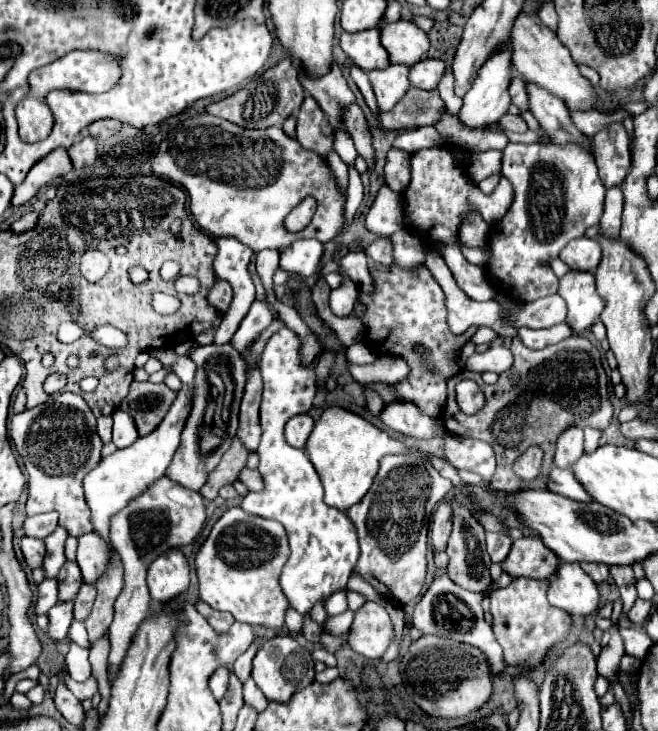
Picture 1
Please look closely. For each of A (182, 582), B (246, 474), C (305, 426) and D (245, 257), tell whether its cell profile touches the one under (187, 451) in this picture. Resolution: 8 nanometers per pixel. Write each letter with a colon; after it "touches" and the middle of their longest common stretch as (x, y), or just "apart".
A: apart
B: apart
C: apart
D: touches (220, 344)

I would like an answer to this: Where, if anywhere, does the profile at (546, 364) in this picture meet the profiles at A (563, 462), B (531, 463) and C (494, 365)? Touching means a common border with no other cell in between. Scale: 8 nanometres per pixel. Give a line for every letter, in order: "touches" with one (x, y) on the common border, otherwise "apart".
A: touches (558, 440)
B: touches (522, 452)
C: touches (511, 363)

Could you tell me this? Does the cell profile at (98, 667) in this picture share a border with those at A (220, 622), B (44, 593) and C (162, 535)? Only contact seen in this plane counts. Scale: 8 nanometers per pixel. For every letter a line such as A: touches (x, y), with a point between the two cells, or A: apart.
A: apart
B: apart
C: touches (110, 647)

